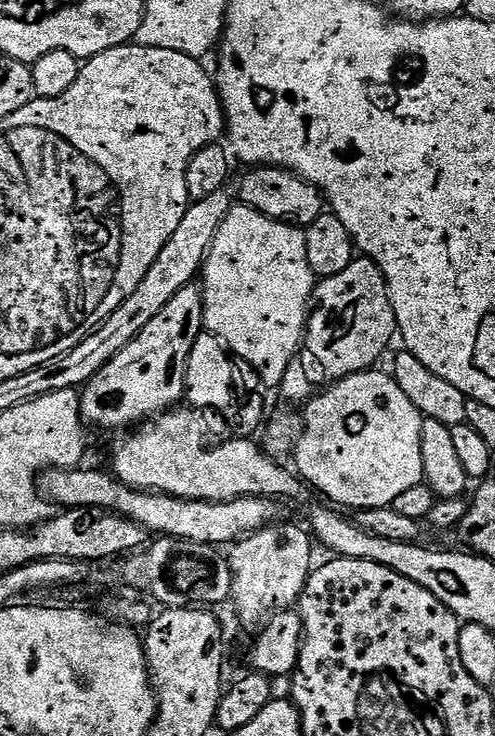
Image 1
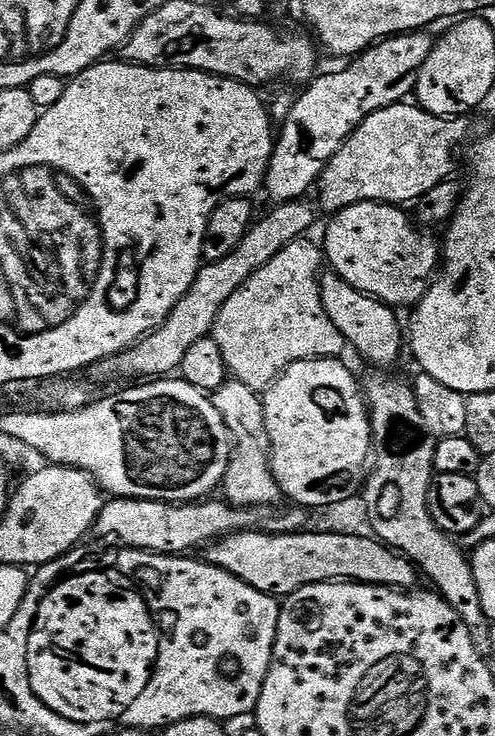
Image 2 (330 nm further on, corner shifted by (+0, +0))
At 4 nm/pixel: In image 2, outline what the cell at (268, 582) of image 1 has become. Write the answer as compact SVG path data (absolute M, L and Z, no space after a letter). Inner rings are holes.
M235 378L229 379L210 398L214 402L214 410L222 414L228 432L232 436L232 461L224 475L222 485L223 499L234 508L249 510L268 510L271 504L282 500L278 482L272 473L272 451L270 450L270 434L266 430L266 410L261 393L257 389L246 386Z

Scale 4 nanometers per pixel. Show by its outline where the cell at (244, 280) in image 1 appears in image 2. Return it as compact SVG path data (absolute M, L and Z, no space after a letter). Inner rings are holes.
M301 238L276 254L270 262L258 269L221 308L216 324L210 333L218 342L229 373L246 386L267 390L294 362L303 360L331 360L343 357L346 345L338 326L330 322L330 314L322 306L319 279L326 264L326 257L319 243L311 244Z

